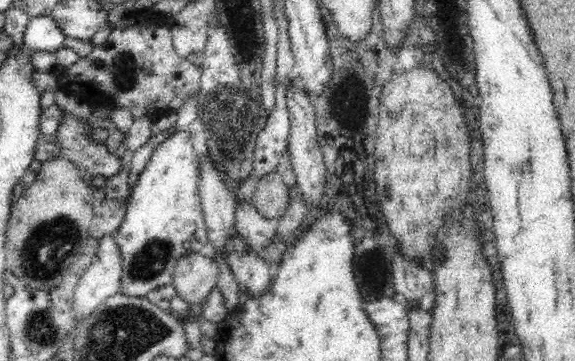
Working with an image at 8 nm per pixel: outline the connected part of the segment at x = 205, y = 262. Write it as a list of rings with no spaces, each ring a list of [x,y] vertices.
[[[199,253],[182,256],[177,261],[172,284],[176,294],[195,308],[215,289],[219,265],[213,257]]]

